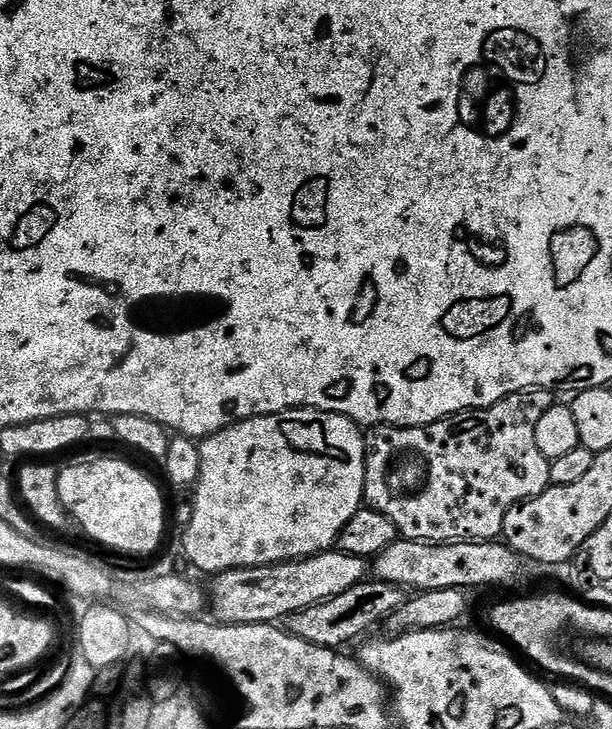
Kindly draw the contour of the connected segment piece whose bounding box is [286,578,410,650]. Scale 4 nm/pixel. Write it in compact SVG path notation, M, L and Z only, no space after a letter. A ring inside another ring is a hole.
M379 578L365 579L363 584L346 590L346 594L338 594L329 600L318 602L314 606L306 606L306 610L295 612L287 617L286 628L292 635L310 642L314 646L343 649L343 644L359 638L363 632L383 625L395 612L410 599L409 589L401 588L399 584L387 584Z

